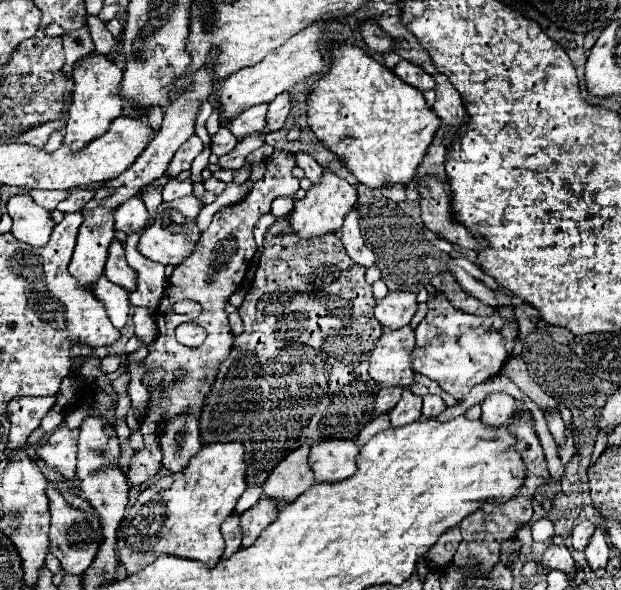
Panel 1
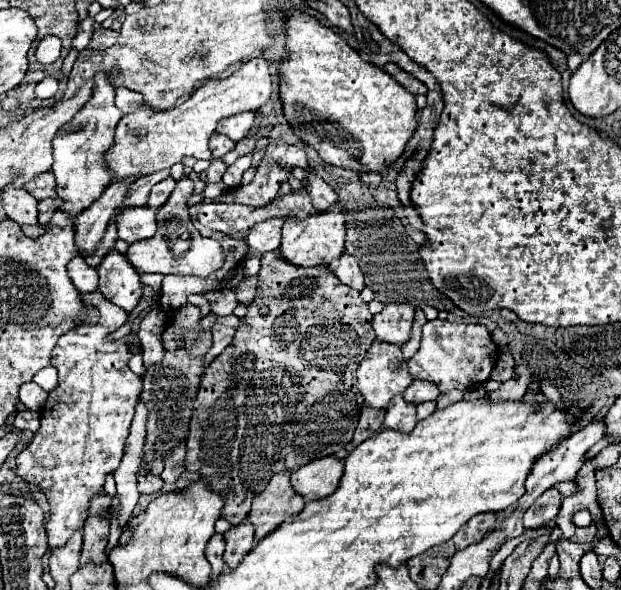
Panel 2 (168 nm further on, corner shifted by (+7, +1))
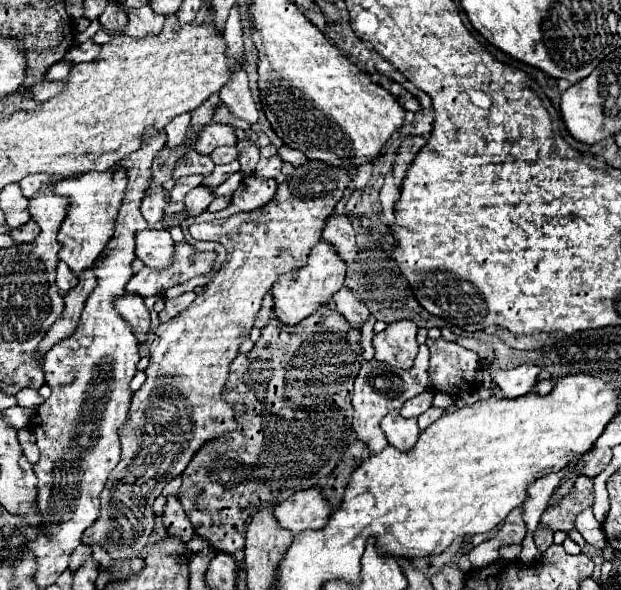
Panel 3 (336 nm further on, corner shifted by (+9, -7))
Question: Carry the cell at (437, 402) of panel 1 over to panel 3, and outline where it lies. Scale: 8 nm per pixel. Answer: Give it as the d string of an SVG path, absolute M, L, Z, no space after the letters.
M431 406L427 412L423 412L423 414L419 416L419 430L425 430L425 428L427 428L429 424L433 424L441 414L443 414L443 410L441 410L441 408Z

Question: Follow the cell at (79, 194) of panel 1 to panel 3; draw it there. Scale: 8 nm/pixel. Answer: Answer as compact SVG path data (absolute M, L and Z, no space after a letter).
M31 218L25 226L19 226L15 230L11 230L11 236L15 240L15 244L23 244L23 242L33 242L39 236L39 226L37 222Z

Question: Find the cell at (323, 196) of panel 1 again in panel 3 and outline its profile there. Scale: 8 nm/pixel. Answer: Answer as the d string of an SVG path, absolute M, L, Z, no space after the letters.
M319 240L319 244L315 244L311 248L309 262L305 266L281 274L277 278L277 282L273 284L271 294L275 298L275 310L279 314L279 320L283 320L285 324L297 324L303 318L307 318L309 314L313 314L317 310L317 306L327 304L331 300L331 294L335 294L335 290L339 290L343 286L345 270L347 270L347 266L341 260L337 248L325 240Z

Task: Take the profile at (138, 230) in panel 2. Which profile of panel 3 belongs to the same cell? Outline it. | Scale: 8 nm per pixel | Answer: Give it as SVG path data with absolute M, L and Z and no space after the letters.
M141 230L135 234L135 256L151 268L171 264L173 240L167 230Z

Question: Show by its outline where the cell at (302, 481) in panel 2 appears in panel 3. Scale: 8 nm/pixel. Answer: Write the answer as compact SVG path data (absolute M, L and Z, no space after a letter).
M321 486L295 492L291 498L277 504L275 518L293 534L299 534L307 528L325 526L331 514L331 504L321 492Z

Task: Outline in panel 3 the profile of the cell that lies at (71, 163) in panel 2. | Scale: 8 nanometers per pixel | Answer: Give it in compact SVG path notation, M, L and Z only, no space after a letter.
M123 166L109 168L105 172L87 172L87 174L77 174L65 180L55 182L55 194L63 196L69 200L67 216L59 228L59 242L63 244L63 250L59 252L59 258L69 264L69 268L79 274L87 266L95 262L95 258L103 252L107 242L113 236L113 226L115 218L123 200L123 192L127 186L127 174Z

